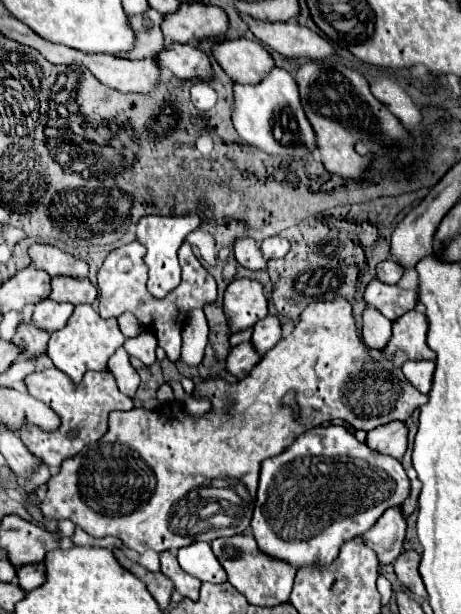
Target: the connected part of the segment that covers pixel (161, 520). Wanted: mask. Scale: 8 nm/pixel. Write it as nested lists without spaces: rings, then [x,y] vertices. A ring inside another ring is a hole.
[[[334,299],[334,301],[324,301],[324,303],[312,303],[308,305],[302,315],[300,315],[300,321],[298,325],[294,327],[294,331],[284,337],[272,351],[268,351],[268,355],[262,357],[262,361],[238,383],[226,383],[224,379],[212,379],[212,381],[204,381],[202,385],[198,385],[194,389],[194,393],[198,395],[206,395],[210,397],[212,401],[212,411],[206,413],[204,417],[198,417],[198,419],[192,419],[190,415],[186,415],[184,407],[178,403],[178,401],[172,401],[170,405],[160,405],[156,411],[148,411],[148,409],[130,409],[130,411],[112,411],[110,413],[110,419],[108,419],[108,431],[106,435],[96,441],[96,443],[90,443],[88,447],[84,447],[84,451],[80,451],[80,455],[74,455],[72,459],[66,459],[62,463],[62,469],[58,475],[54,475],[50,481],[48,481],[48,487],[46,487],[46,497],[42,501],[40,507],[44,507],[44,515],[60,521],[60,519],[70,519],[72,523],[76,523],[78,527],[82,527],[88,535],[92,537],[108,537],[108,535],[114,535],[114,537],[120,537],[124,541],[124,545],[136,553],[144,553],[146,549],[154,549],[158,553],[162,551],[168,551],[168,549],[178,549],[178,547],[184,547],[184,545],[190,545],[190,543],[196,543],[196,541],[212,541],[216,537],[232,537],[232,535],[238,535],[238,533],[244,533],[250,525],[250,519],[252,519],[252,509],[254,509],[254,501],[256,501],[256,489],[258,489],[258,475],[260,475],[260,465],[264,459],[268,457],[274,457],[274,455],[280,455],[286,447],[290,447],[294,443],[294,439],[302,433],[302,431],[308,431],[316,425],[322,425],[322,423],[328,423],[330,419],[344,419],[348,421],[352,427],[356,429],[364,429],[364,431],[370,431],[378,425],[384,425],[388,421],[406,421],[414,409],[418,409],[420,405],[424,405],[428,401],[428,395],[416,391],[410,383],[406,381],[398,381],[394,383],[394,389],[396,389],[396,399],[394,399],[394,405],[390,409],[390,381],[388,381],[388,371],[382,367],[382,365],[376,365],[376,363],[370,363],[370,357],[366,355],[366,349],[356,333],[356,323],[352,319],[352,307],[346,299]],[[294,391],[296,395],[296,405],[300,409],[300,415],[296,417],[296,411],[288,409],[282,399],[286,393]]]

